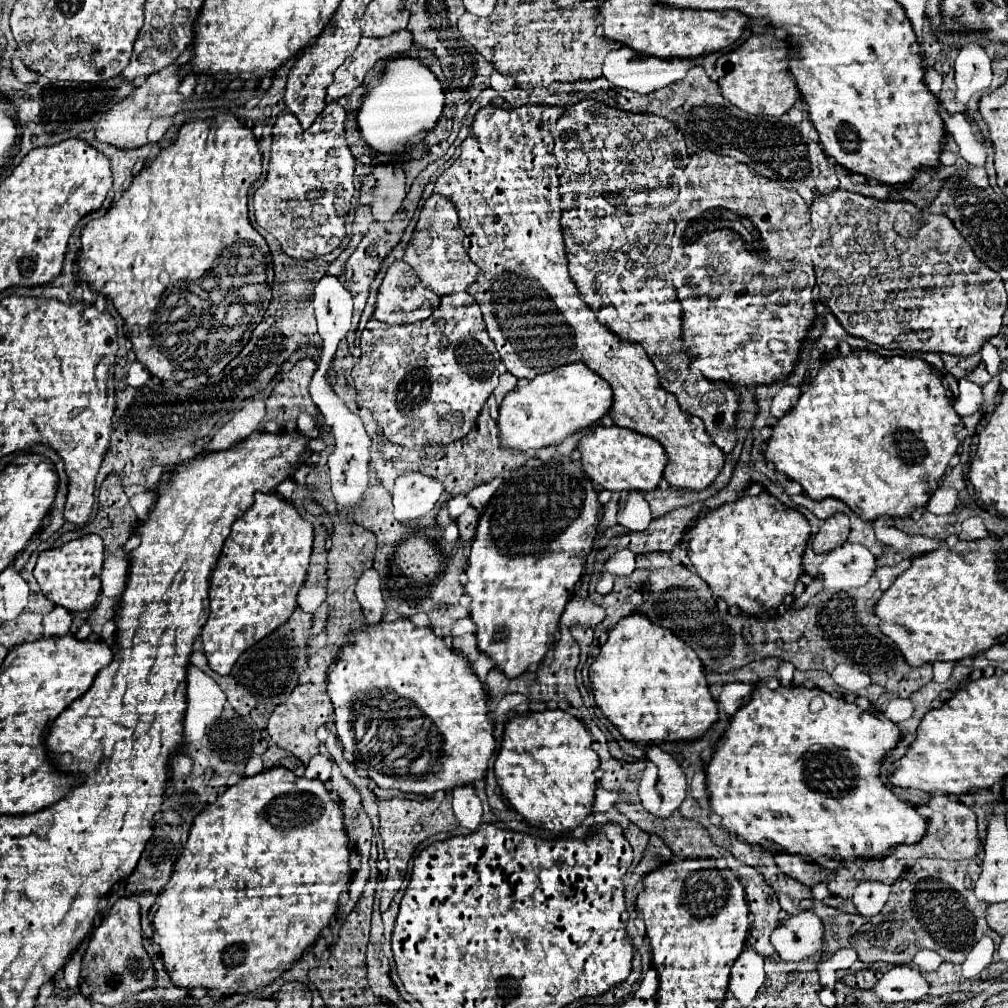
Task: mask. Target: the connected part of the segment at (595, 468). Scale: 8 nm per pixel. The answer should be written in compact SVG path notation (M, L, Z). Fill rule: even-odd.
M597 426L589 430L579 446L581 450L581 464L583 470L589 472L593 484L603 486L611 492L623 490L641 490L649 492L655 490L663 478L663 470L667 464L667 454L661 444L649 436L625 430L621 426Z

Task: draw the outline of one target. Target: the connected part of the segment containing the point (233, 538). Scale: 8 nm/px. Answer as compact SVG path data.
M261 492L255 494L255 504L233 524L231 534L223 544L223 552L209 580L211 614L207 624L203 626L201 640L209 668L213 672L221 676L229 674L237 658L247 648L251 648L253 644L275 632L279 624L285 624L285 620L289 620L289 616L297 606L295 604L297 592L307 576L311 544L313 544L313 526L299 516L293 504L279 498L277 494L261 494Z

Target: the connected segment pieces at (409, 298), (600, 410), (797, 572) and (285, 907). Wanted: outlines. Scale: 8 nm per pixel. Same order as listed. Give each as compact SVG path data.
M399 260L387 268L387 274L385 274L379 294L377 294L373 318L379 322L387 322L387 324L413 324L413 322L427 320L433 314L433 310L439 306L439 302L441 302L441 298L421 284L421 280L415 276L413 268L407 262Z
M573 362L551 372L539 374L535 380L513 390L499 406L499 438L511 450L523 452L531 448L561 444L573 432L597 424L613 404L609 384L581 362Z
M763 492L759 496L743 496L737 504L723 504L721 508L707 512L701 520L693 524L693 528L685 534L687 554L695 572L707 586L713 590L717 598L723 598L727 604L735 604L741 612L759 616L763 612L775 610L783 604L787 594L793 594L799 576L803 574L801 558L811 534L811 526L805 516L797 510L789 510L775 496Z
M275 766L267 772L261 772L251 778L241 778L235 786L227 788L223 796L217 798L215 804L207 806L189 830L189 840L181 858L175 864L175 870L159 894L159 908L153 916L153 942L159 946L163 966L171 978L171 982L179 988L217 988L223 996L247 994L261 990L275 982L283 972L287 972L303 954L307 946L311 946L323 928L329 926L331 918L337 912L339 896L349 886L351 868L349 868L349 848L347 848L347 832L343 828L343 812L341 804L329 798L323 782L297 778L291 770L283 766Z

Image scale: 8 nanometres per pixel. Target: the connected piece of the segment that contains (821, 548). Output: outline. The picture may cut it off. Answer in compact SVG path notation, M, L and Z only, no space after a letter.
M835 514L823 522L819 528L819 534L815 536L813 542L813 552L815 554L827 554L833 548L841 546L847 542L851 528L849 528L849 518L845 514Z

